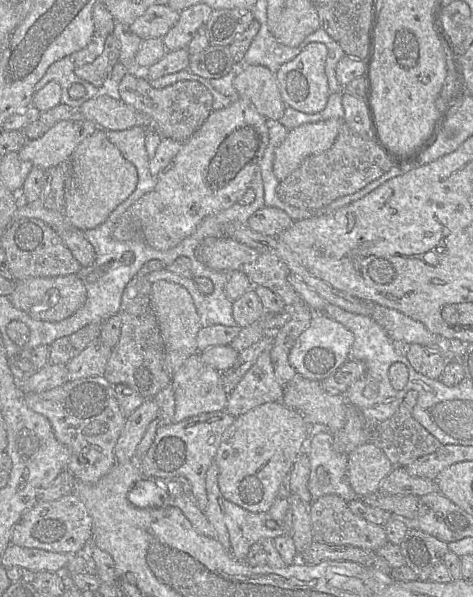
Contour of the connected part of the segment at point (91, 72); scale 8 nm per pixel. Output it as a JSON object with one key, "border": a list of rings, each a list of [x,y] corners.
{"border":[[[111,33],[106,38],[102,53],[92,63],[75,67],[74,73],[100,89],[111,75],[114,66],[119,62],[119,55],[119,41]]]}

